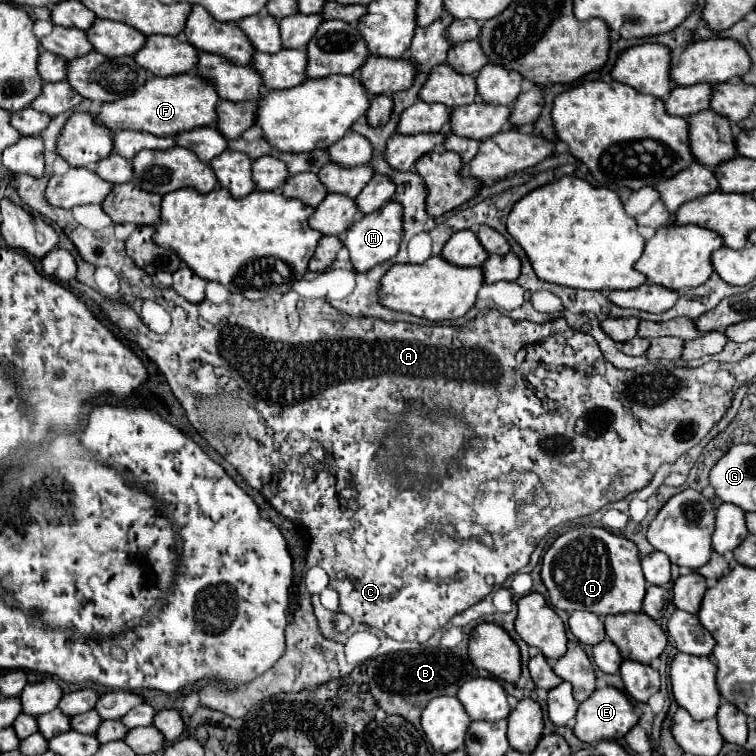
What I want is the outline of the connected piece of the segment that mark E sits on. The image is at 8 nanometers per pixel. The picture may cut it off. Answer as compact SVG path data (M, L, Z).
M605 686L605 688L595 690L585 702L579 704L577 724L575 724L573 732L581 742L595 744L605 738L607 740L619 740L619 736L623 738L637 722L639 722L639 716L635 714L635 706L631 704L631 700L621 690L617 690L613 686Z

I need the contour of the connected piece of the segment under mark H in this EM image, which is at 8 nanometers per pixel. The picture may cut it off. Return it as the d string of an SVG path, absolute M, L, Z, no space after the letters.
M385 202L383 208L379 208L377 212L371 212L369 216L355 220L343 238L343 246L351 254L355 272L369 272L377 264L391 260L399 252L399 242L401 242L401 204L391 202Z

